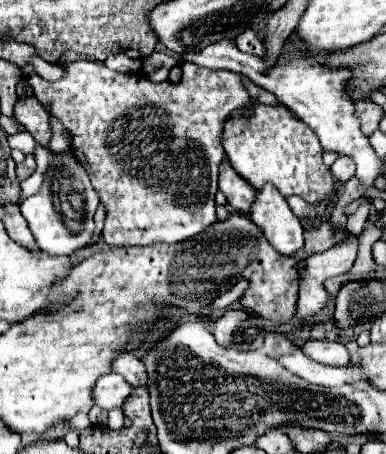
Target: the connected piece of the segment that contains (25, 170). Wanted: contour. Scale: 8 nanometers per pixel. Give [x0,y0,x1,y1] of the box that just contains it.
[16,156,36,182]

